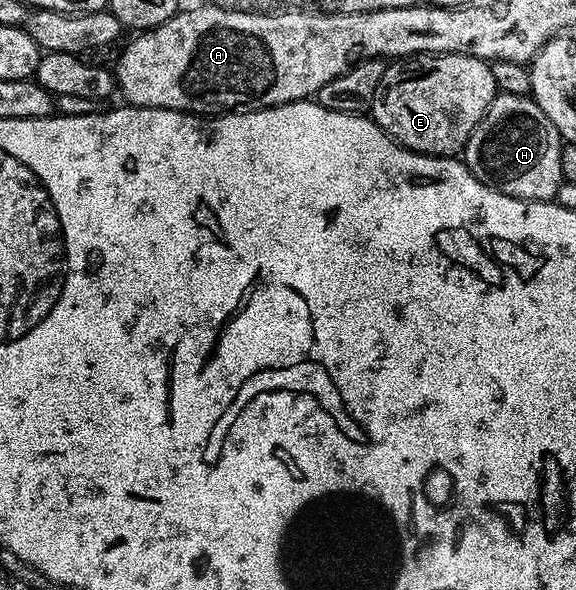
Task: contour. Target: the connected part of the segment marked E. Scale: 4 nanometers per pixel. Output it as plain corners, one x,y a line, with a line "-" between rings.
459,52
423,54
387,63
368,112
402,147
428,156
454,158
465,149
472,130
487,116
488,106
499,91
494,69
487,61

